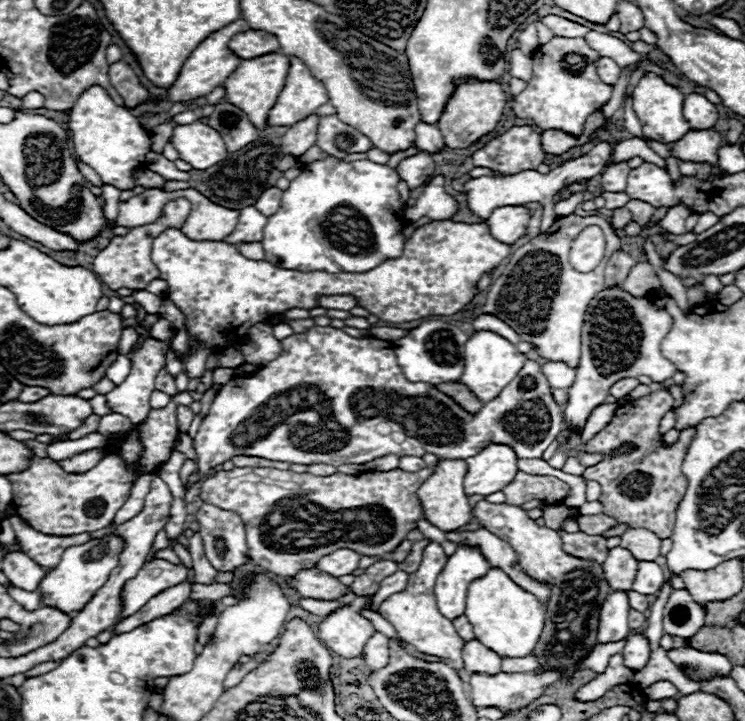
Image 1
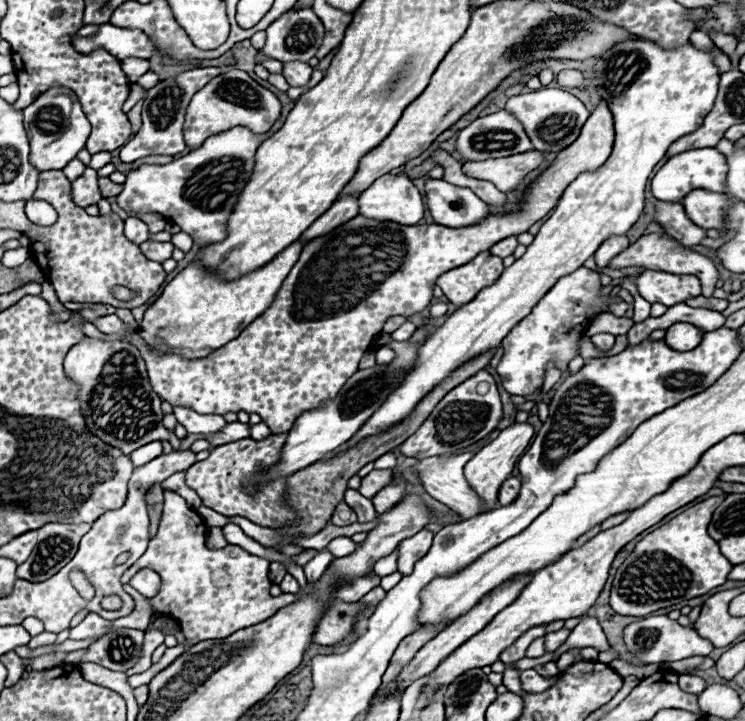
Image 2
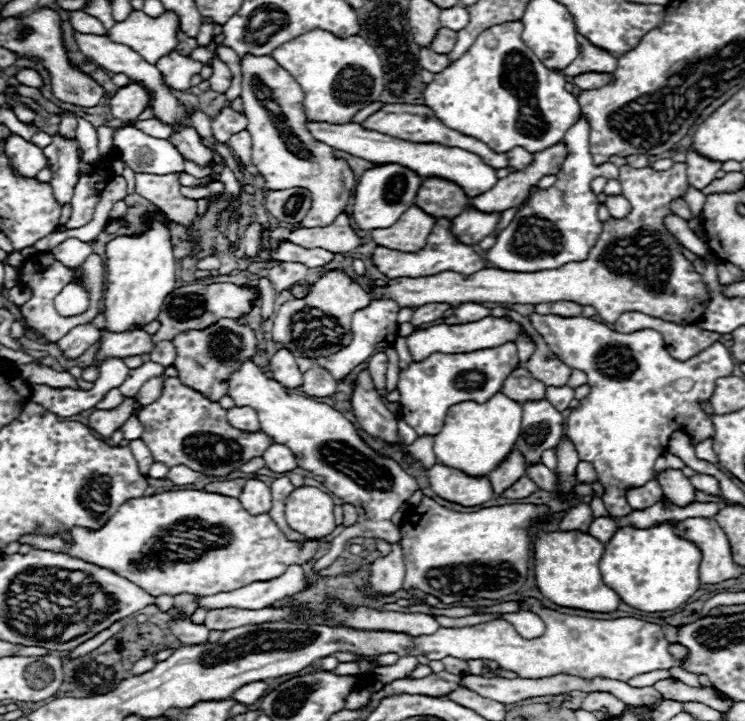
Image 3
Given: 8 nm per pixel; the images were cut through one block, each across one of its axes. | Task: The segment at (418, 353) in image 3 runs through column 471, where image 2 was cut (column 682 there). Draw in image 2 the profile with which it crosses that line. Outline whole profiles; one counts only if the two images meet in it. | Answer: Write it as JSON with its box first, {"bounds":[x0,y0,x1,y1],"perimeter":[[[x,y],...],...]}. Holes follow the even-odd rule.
{"bounds":[664,322,704,352],"perimeter":[[[678,322],[678,324],[674,324],[666,330],[664,340],[672,350],[686,352],[686,350],[696,348],[702,342],[702,336],[704,336],[704,332],[700,328],[696,328],[692,324],[686,324],[686,322]]]}

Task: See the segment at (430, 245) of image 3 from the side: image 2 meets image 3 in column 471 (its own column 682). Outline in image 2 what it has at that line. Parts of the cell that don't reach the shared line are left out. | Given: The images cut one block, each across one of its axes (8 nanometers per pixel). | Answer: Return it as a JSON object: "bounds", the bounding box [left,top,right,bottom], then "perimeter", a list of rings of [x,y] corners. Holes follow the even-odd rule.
{"bounds":[610,232,720,298],"perimeter":[[[652,232],[652,234],[638,238],[636,244],[630,244],[630,248],[626,248],[626,252],[618,254],[610,262],[610,268],[626,268],[626,266],[640,266],[644,270],[662,270],[662,272],[670,272],[670,274],[694,274],[700,278],[706,298],[712,296],[712,292],[716,290],[716,282],[720,280],[718,268],[712,258],[708,258],[700,252],[694,252],[694,250],[686,250],[680,242],[670,238],[666,232]]]}

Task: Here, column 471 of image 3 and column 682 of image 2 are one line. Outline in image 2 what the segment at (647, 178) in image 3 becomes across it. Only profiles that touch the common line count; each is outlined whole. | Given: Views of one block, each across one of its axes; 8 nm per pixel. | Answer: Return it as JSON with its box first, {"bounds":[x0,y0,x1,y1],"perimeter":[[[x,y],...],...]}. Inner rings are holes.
{"bounds":[634,270,700,306],"perimeter":[[[644,270],[634,282],[636,282],[636,288],[638,288],[640,296],[644,300],[648,300],[650,304],[660,302],[664,306],[674,306],[674,304],[686,302],[688,298],[700,296],[700,280],[696,276],[674,276],[674,274],[668,274],[668,272],[650,272],[650,270]]]}

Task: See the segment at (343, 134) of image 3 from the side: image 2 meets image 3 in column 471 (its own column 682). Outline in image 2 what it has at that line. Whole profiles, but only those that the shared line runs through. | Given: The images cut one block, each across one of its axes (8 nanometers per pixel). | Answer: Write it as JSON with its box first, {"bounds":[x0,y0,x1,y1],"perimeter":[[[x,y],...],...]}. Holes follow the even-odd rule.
{"bounds":[652,148,728,202],"perimeter":[[[696,148],[696,150],[686,150],[680,152],[676,156],[672,156],[652,178],[652,194],[658,200],[664,202],[680,202],[688,192],[692,192],[694,188],[704,188],[704,190],[714,190],[714,192],[722,192],[724,190],[724,180],[726,180],[726,172],[728,172],[728,164],[724,154],[720,154],[716,148]]]}

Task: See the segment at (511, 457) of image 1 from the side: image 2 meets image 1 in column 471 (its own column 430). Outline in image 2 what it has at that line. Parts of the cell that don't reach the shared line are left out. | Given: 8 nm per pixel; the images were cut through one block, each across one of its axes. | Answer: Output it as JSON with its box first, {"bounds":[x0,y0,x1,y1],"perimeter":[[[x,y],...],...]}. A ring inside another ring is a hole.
{"bounds":[416,452,482,520],"perimeter":[[[464,452],[464,454],[458,454],[458,456],[434,456],[434,458],[426,458],[426,460],[420,460],[416,464],[416,476],[420,480],[420,484],[424,486],[424,490],[440,500],[442,504],[446,504],[452,512],[456,512],[462,520],[470,520],[474,516],[478,516],[482,512],[482,500],[480,496],[470,488],[466,476],[464,476],[464,466],[466,462],[474,456],[476,452]]]}

